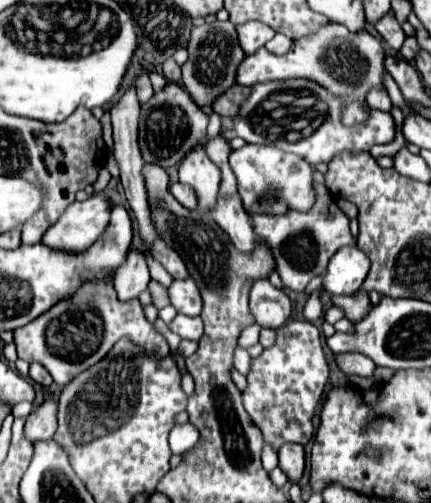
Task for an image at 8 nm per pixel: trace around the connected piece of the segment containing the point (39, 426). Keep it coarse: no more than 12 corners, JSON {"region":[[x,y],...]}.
{"region":[[47,399],[25,423],[25,437],[47,441],[57,431],[57,403]]}

